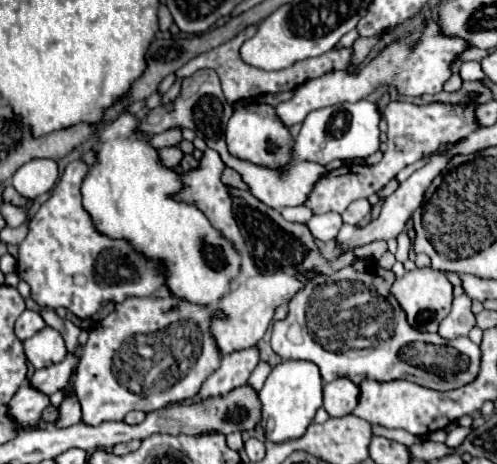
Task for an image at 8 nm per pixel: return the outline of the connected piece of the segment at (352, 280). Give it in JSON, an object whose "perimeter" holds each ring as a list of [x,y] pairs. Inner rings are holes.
{"perimeter":[[[357,259],[351,267],[345,267],[337,273],[333,273],[331,277],[315,277],[313,279],[315,285],[309,293],[309,287],[305,287],[305,291],[299,291],[287,305],[287,319],[285,321],[275,321],[273,325],[273,337],[271,337],[271,345],[273,345],[273,351],[279,353],[283,359],[307,359],[307,361],[313,361],[319,369],[321,369],[321,377],[323,381],[333,381],[337,377],[347,377],[351,379],[353,383],[361,383],[363,379],[373,379],[373,381],[411,381],[411,383],[417,383],[417,385],[423,385],[423,387],[429,387],[429,389],[435,389],[435,391],[451,391],[451,389],[459,389],[471,381],[477,379],[479,375],[479,365],[481,365],[481,349],[479,345],[475,345],[469,337],[457,337],[453,341],[447,341],[439,335],[431,335],[431,339],[435,337],[437,343],[445,345],[445,347],[455,347],[459,353],[467,355],[471,365],[465,373],[457,373],[455,377],[451,379],[443,379],[443,377],[437,377],[433,373],[427,373],[427,371],[421,371],[409,363],[401,365],[399,361],[399,349],[403,345],[407,345],[409,341],[415,341],[419,339],[419,335],[425,337],[425,333],[419,333],[419,331],[413,331],[405,319],[405,313],[401,311],[399,303],[395,301],[395,297],[389,293],[389,287],[393,285],[395,281],[395,275],[387,269],[383,269],[383,273],[379,271],[379,265],[373,261],[373,259]],[[339,299],[351,299],[355,301],[355,307],[351,307],[351,311],[347,313],[341,313],[339,315]]]}

